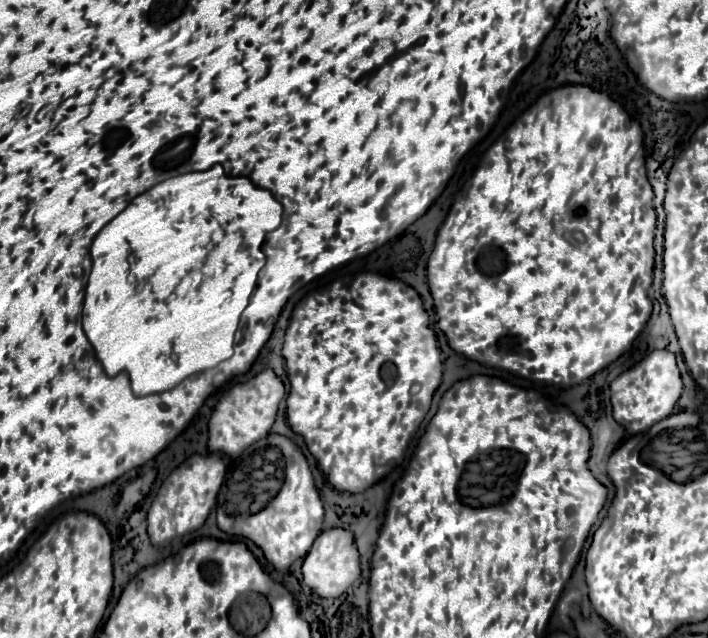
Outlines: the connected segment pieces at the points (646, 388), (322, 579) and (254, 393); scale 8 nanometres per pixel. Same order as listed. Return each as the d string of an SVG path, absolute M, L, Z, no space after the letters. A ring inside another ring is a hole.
M654 350L630 370L622 372L610 384L610 402L614 420L626 428L628 434L646 432L654 422L670 416L682 394L682 378L676 366L676 358L670 350Z
M330 528L324 530L312 544L310 552L302 564L304 582L322 598L338 598L344 594L360 576L360 560L358 550L354 544L354 534L344 528Z
M272 368L262 370L248 382L236 384L230 388L216 404L212 418L208 422L210 438L208 438L208 448L210 452L220 452L230 458L238 458L246 446L256 442L258 438L264 438L270 432L270 426L274 424L278 404L284 396L284 384L282 380L274 374Z

